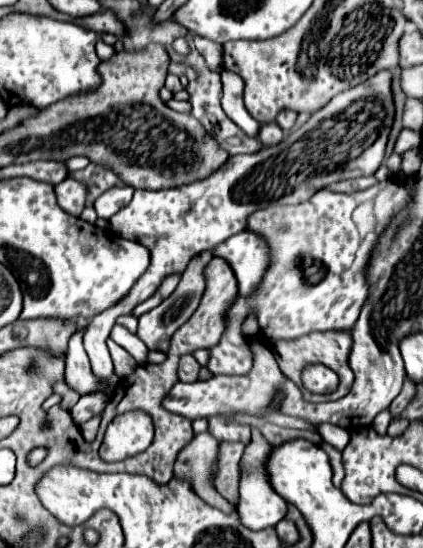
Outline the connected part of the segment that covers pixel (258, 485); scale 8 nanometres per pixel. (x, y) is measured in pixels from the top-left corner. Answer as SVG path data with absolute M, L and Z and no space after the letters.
M253 429L253 441L245 447L243 459L241 459L241 481L239 481L239 503L237 503L237 513L239 521L251 529L251 531L261 531L267 527L275 527L287 513L287 503L273 493L269 481L265 479L265 461L271 453L271 445L265 441L265 437L259 433L259 429Z

